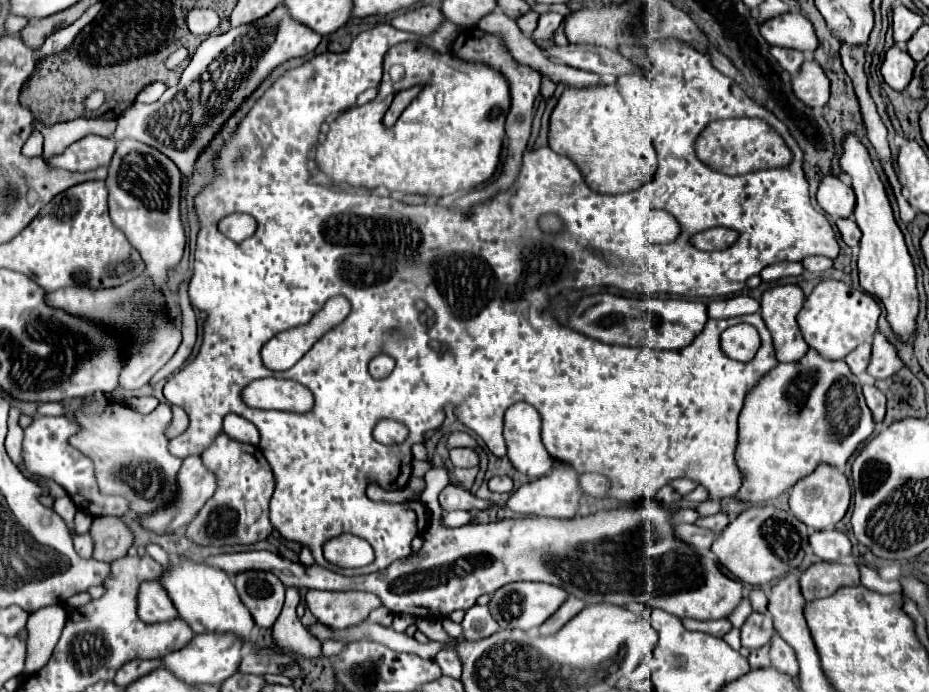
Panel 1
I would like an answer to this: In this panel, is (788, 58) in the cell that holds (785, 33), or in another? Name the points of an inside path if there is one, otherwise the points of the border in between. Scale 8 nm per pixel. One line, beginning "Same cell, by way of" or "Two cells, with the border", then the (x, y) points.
Two cells, with the border (770, 45), (780, 46), (783, 48), (797, 49), (798, 51), (803, 51), (808, 57)

